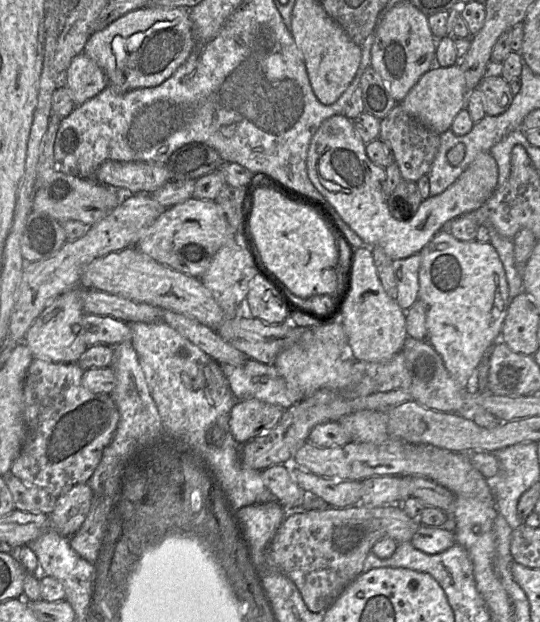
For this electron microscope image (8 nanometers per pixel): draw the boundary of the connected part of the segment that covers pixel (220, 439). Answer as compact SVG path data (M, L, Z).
M166 323L129 324L132 331L131 342L137 352L152 398L158 407L166 438L184 442L205 462L232 509L260 503L279 503L265 486L261 470L246 468L240 460L241 443L234 438L229 427L230 412L239 400L233 394L220 364Z

